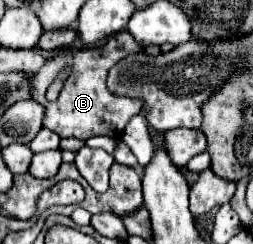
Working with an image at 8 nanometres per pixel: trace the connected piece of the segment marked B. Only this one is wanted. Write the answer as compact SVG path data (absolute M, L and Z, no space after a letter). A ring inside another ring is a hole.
M128 30L118 32L116 36L112 36L110 40L106 40L106 44L98 44L94 48L82 48L76 52L66 52L66 54L56 54L50 56L50 64L46 64L46 68L42 68L42 72L38 72L32 78L32 98L44 106L44 118L42 118L42 126L54 130L60 138L80 138L80 140L88 140L92 136L112 136L118 138L126 126L126 122L140 112L142 102L140 100L130 100L130 98L122 98L122 96L114 96L112 92L108 92L106 88L106 74L110 70L112 64L116 64L118 60L122 60L122 56L134 54L146 50L146 54L158 54L160 48L158 46L148 46L142 48L142 44L136 42L134 36L130 36ZM70 66L72 74L64 80L64 86L58 94L56 100L46 100L46 90L48 86L56 80L58 72Z

